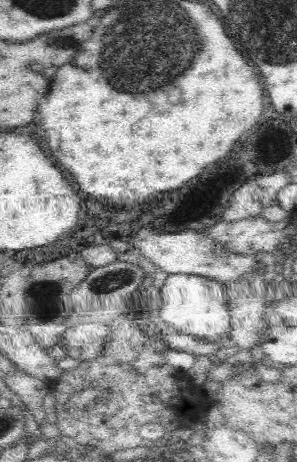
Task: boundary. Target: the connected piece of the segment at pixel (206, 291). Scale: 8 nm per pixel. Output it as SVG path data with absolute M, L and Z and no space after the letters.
M169 274L158 290L160 299L159 318L171 330L183 335L194 335L210 342L229 339L230 315L226 306L223 284L192 274Z

